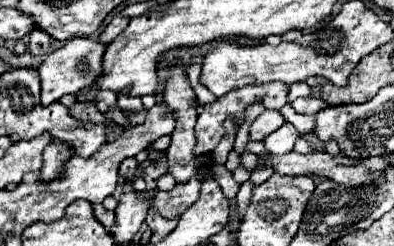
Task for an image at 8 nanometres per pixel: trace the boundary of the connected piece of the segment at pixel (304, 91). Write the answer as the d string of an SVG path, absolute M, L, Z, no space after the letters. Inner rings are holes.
M295 83L291 85L288 93L288 103L291 104L297 97L307 97L311 94L311 88L307 83Z

